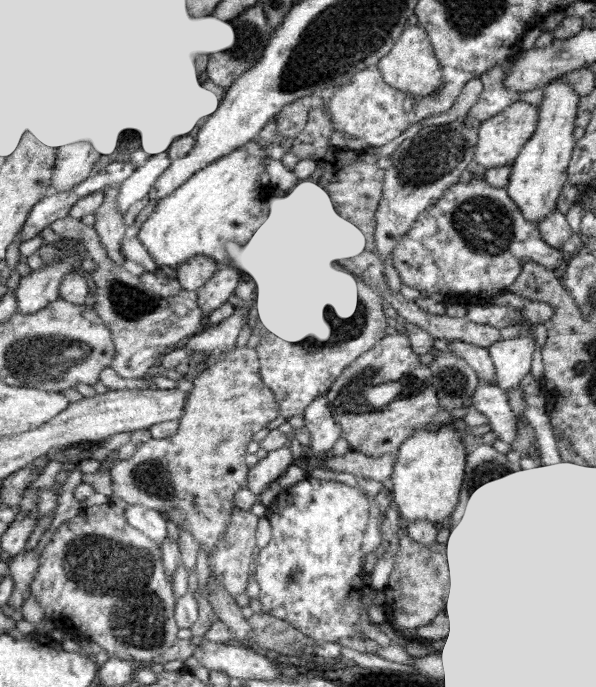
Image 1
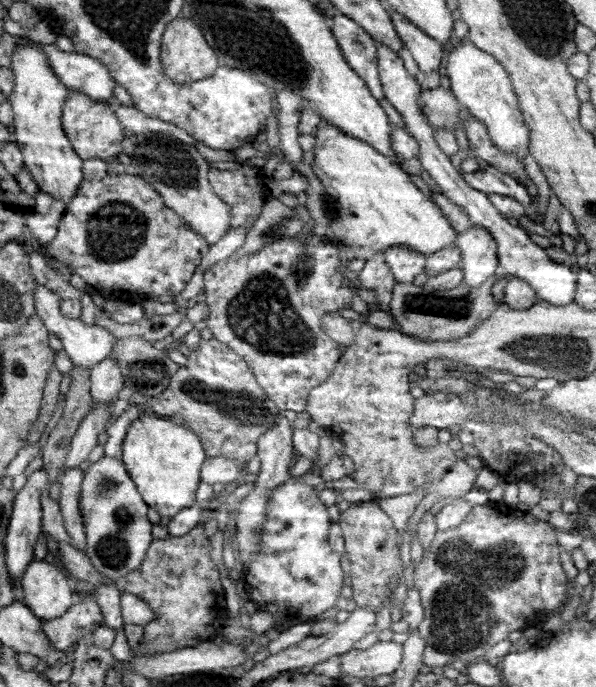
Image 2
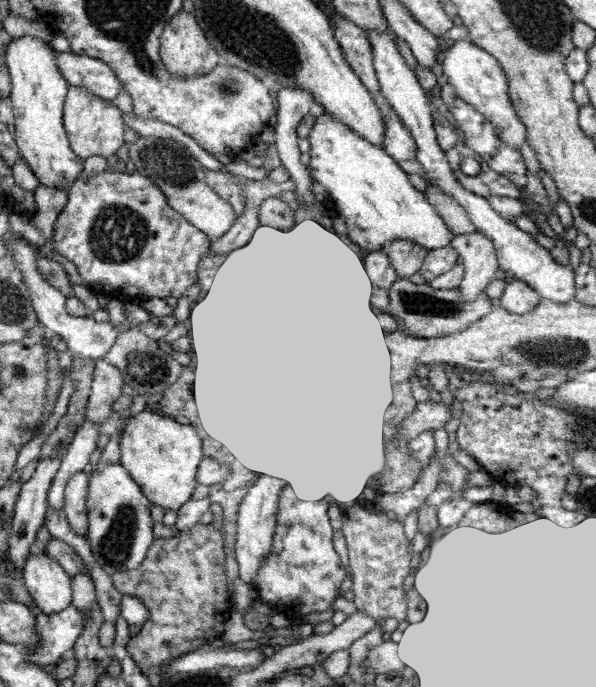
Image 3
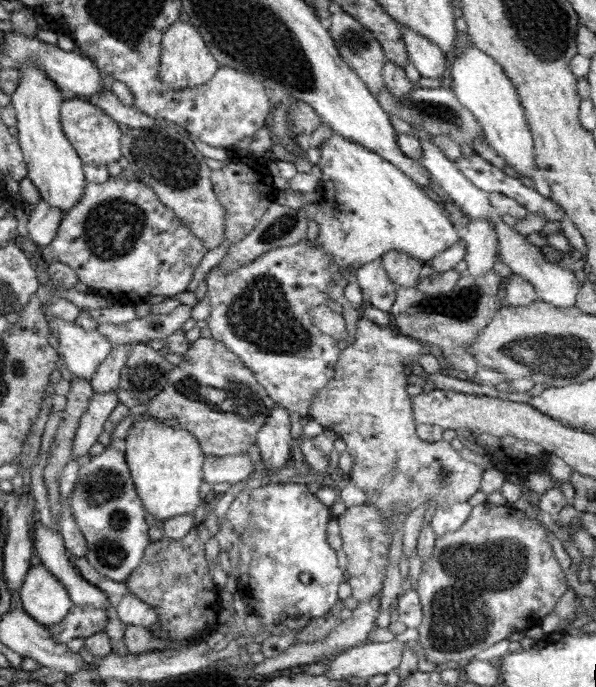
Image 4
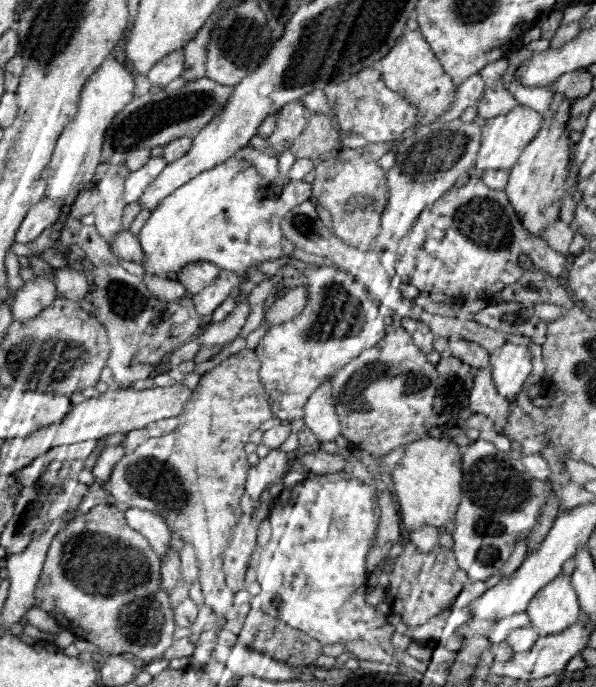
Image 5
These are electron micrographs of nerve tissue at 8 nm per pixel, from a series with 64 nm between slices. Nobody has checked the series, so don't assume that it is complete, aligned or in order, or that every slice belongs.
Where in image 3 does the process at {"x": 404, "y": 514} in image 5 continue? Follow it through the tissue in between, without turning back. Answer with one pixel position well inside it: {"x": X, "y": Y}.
{"x": 161, "y": 457}

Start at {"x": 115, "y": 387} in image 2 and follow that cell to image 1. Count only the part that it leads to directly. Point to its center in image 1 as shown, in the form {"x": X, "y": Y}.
{"x": 478, "y": 357}

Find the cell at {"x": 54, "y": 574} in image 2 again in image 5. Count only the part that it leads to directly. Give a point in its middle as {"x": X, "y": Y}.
{"x": 555, "y": 610}

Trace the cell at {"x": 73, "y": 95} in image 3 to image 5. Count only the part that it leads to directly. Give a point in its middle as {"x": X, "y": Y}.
{"x": 505, "y": 137}

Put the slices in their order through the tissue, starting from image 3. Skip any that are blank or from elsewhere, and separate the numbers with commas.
3, 2, 4, 1, 5

